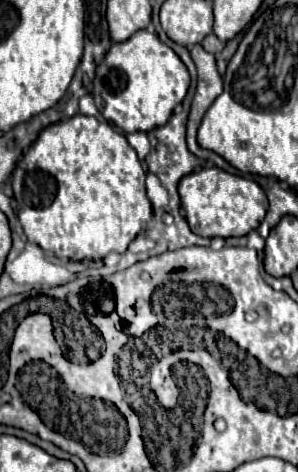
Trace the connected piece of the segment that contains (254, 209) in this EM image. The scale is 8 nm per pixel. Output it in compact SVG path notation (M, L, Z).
M202 168L184 176L178 184L178 192L190 230L206 238L246 236L250 230L260 226L268 210L268 198L254 180L246 180L220 168Z

